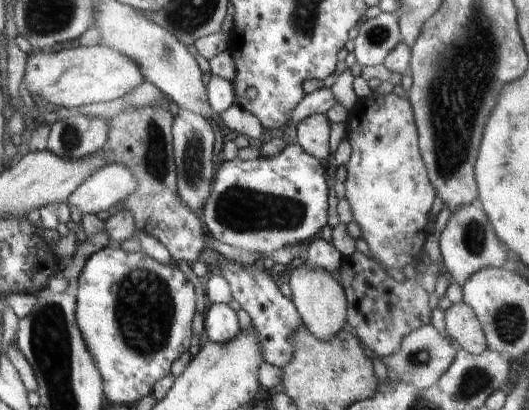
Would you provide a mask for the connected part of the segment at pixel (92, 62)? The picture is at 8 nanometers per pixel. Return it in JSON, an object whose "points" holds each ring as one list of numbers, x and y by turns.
{"points":[[79,44,78,46,72,45,69,49,64,48,61,51,41,52,29,56,24,79,31,95,43,97,45,104,48,104,50,108,67,107,74,112,84,105,101,101,115,101,119,97,129,95,131,91,141,87,141,83,144,82,144,75,141,73,141,65,119,49,103,47,101,44,90,47]]}

